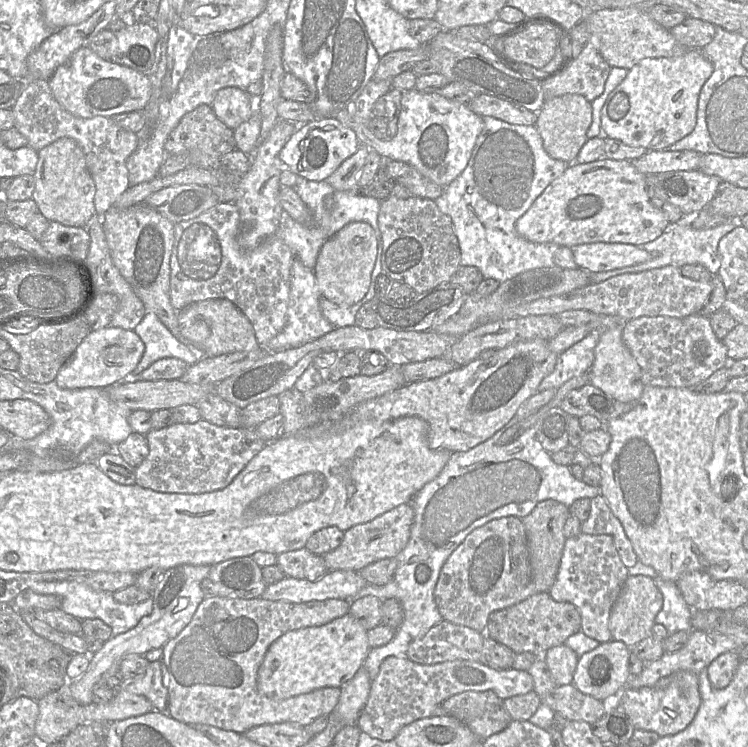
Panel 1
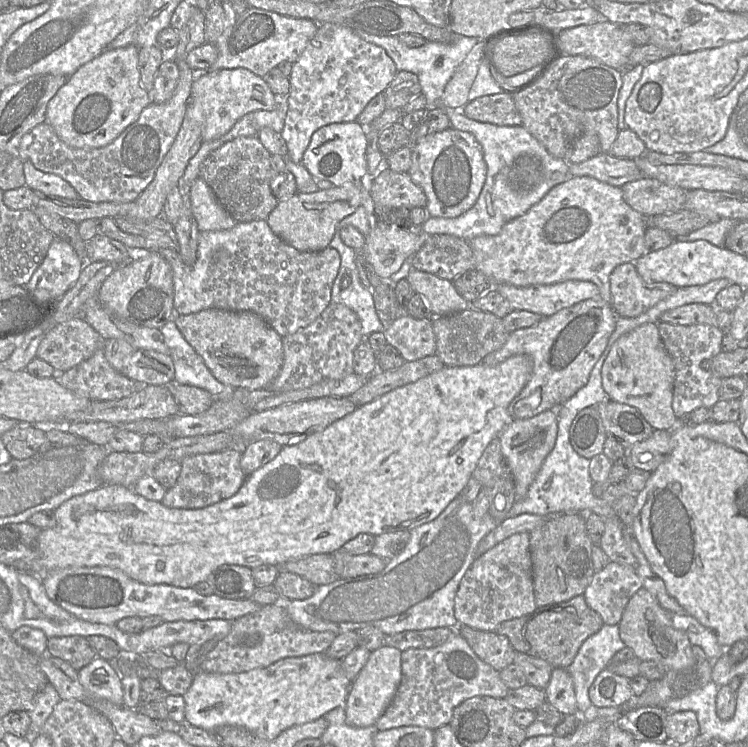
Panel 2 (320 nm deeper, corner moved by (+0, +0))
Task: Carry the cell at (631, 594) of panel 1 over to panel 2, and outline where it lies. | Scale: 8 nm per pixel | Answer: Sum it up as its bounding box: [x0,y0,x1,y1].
[618,587,697,670]

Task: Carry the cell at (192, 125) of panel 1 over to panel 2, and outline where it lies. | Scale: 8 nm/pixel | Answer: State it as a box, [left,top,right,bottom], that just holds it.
[198,136,279,222]

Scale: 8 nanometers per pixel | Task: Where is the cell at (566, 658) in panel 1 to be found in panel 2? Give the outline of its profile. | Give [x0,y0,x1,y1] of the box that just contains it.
[545,668,579,715]

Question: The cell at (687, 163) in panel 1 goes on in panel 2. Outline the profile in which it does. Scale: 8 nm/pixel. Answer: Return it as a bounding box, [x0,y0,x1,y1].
[569,153,644,186]

